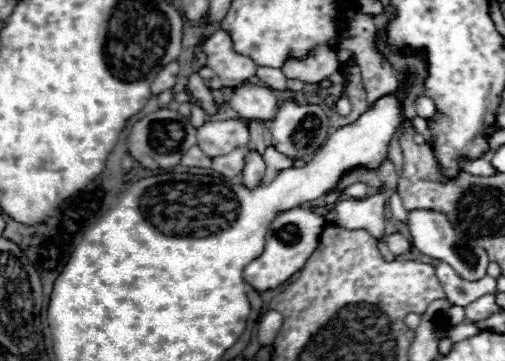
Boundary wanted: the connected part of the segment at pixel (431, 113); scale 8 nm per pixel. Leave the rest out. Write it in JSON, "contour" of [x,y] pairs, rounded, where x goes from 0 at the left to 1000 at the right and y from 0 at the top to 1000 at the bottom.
{"contour":[[[828,271],[828,321],[840,332],[855,332],[867,316],[867,299],[859,288],[859,277],[851,271]]]}

